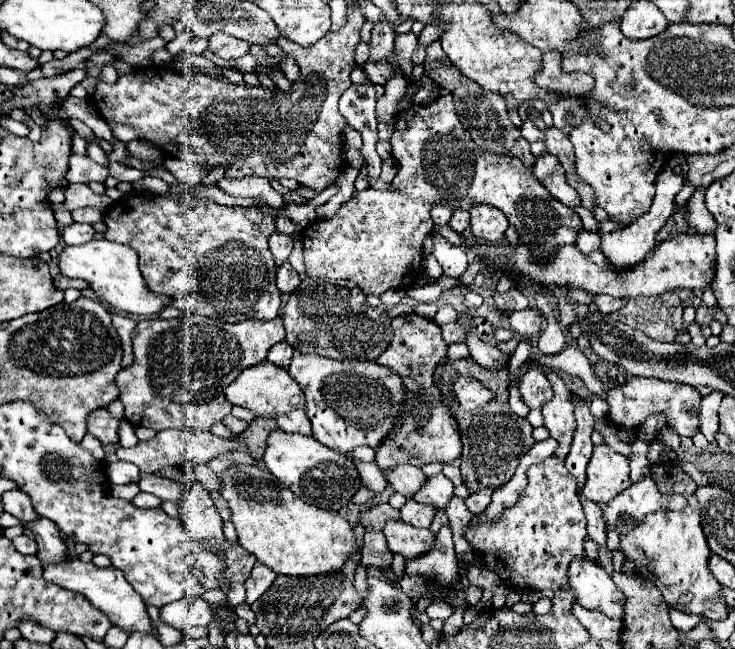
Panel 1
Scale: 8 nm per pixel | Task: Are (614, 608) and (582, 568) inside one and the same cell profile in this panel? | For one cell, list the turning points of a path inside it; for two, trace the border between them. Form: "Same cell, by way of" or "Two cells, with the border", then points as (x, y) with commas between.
Same cell, by way of (613, 608)

